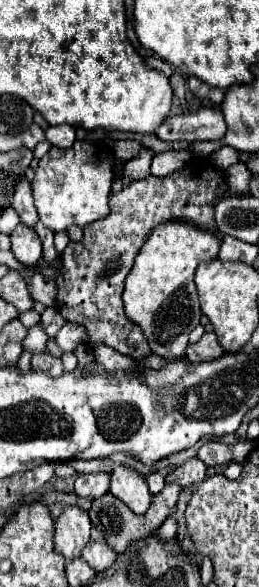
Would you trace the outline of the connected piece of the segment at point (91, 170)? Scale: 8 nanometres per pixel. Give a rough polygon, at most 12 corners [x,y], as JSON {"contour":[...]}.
{"contour":[[52,146],[32,180],[54,232],[106,218],[110,148]]}

